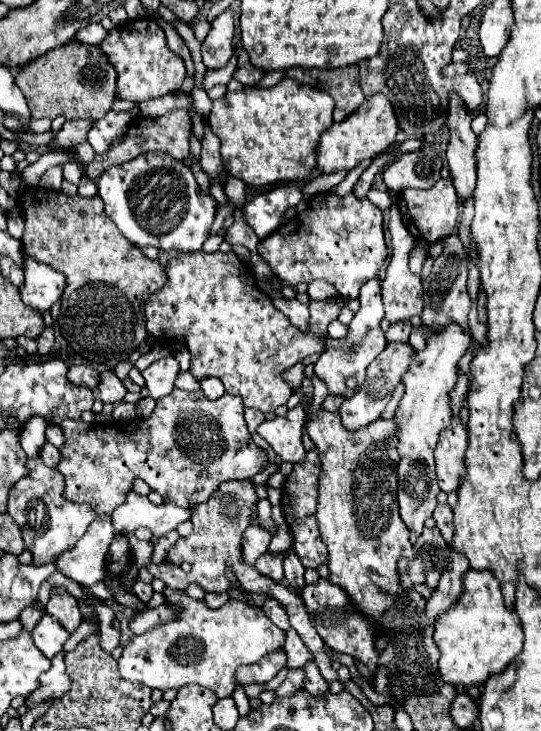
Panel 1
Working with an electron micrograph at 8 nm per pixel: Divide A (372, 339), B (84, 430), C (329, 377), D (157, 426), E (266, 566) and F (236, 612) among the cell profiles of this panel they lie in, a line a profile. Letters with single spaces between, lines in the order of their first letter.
A C
B D
E
F

